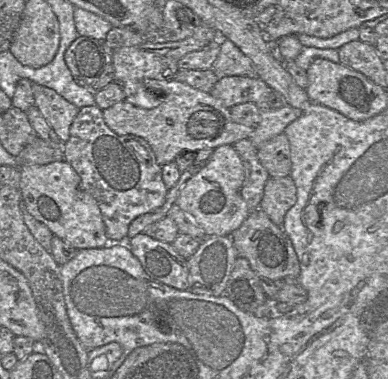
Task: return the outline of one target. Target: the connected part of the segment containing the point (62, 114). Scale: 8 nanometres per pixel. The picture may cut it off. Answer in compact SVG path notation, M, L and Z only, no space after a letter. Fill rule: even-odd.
M33 84L34 106L40 111L58 140L66 143L70 136L71 124L80 108L68 102L56 91Z

